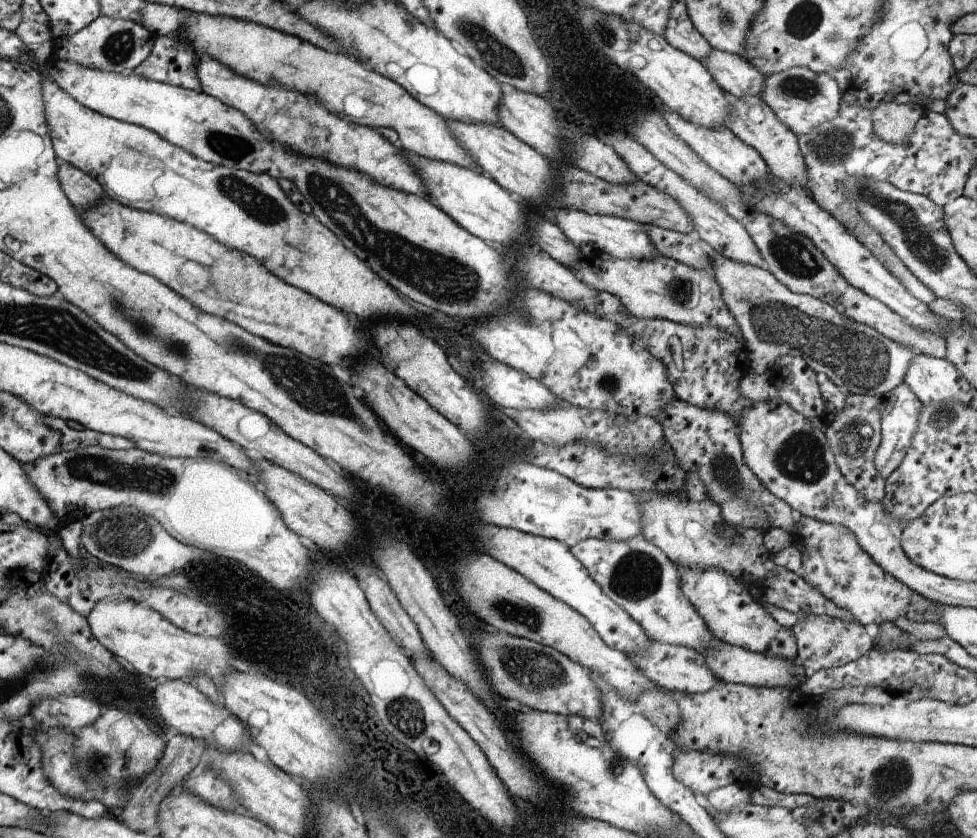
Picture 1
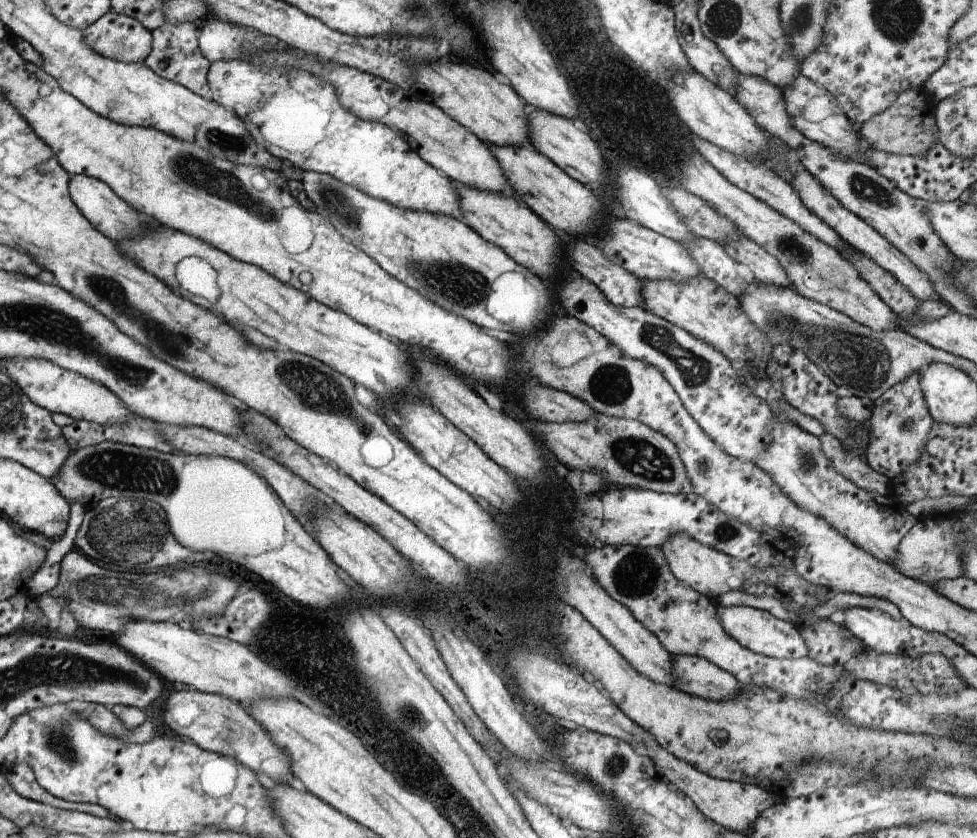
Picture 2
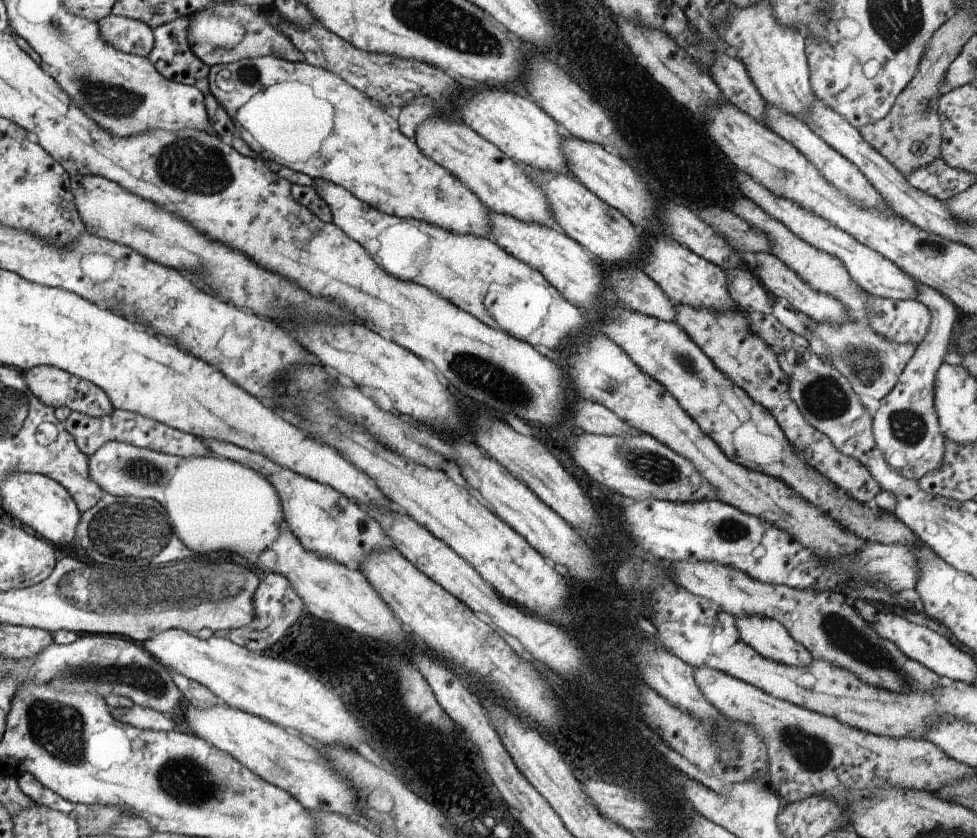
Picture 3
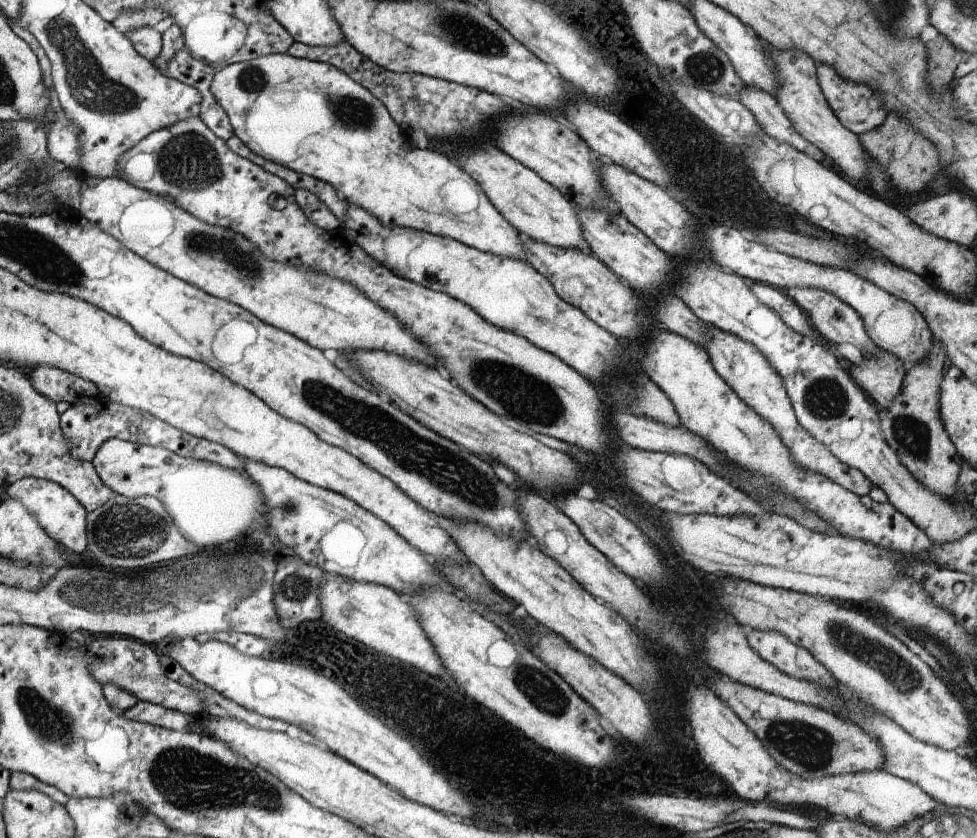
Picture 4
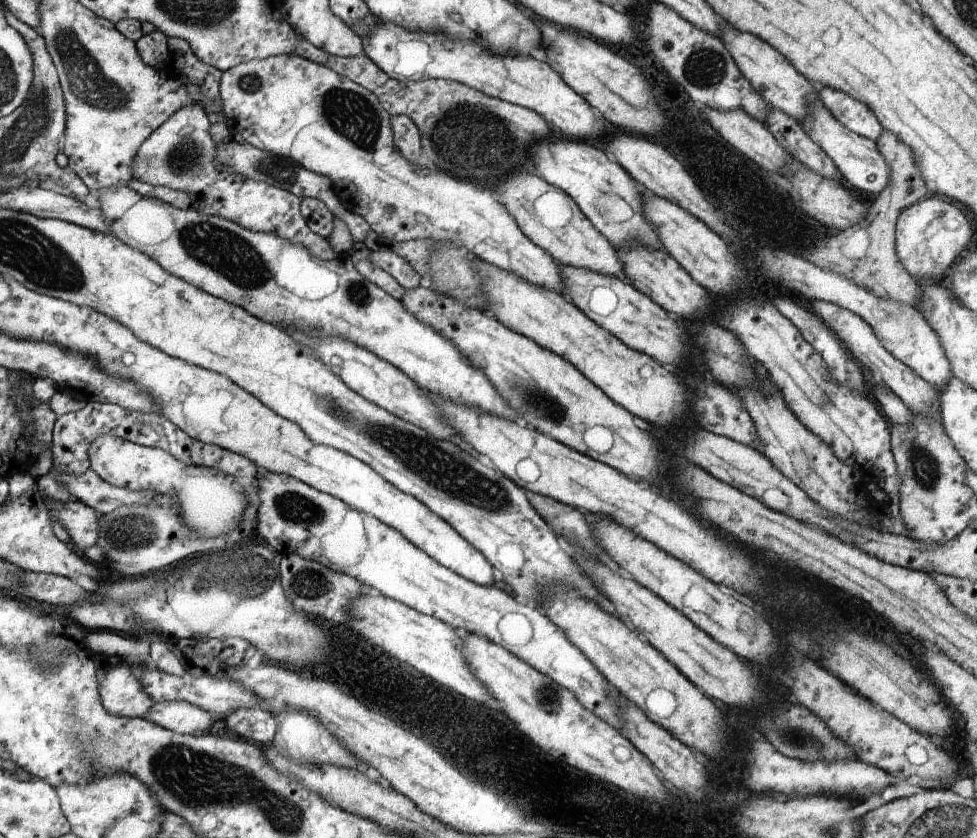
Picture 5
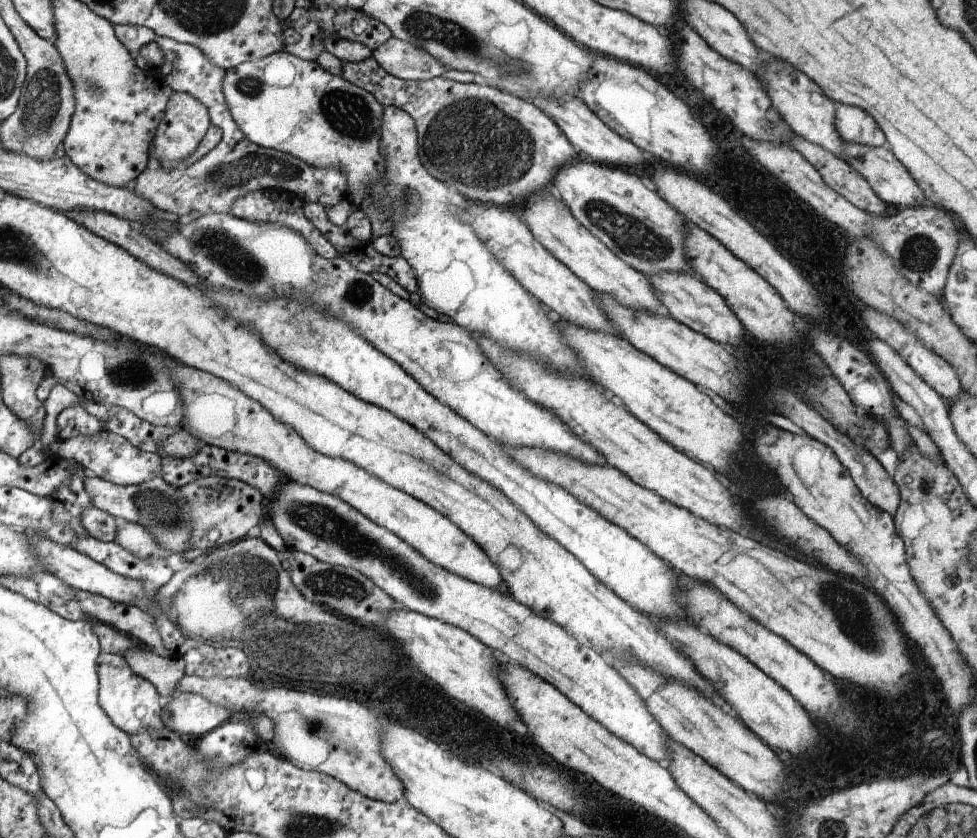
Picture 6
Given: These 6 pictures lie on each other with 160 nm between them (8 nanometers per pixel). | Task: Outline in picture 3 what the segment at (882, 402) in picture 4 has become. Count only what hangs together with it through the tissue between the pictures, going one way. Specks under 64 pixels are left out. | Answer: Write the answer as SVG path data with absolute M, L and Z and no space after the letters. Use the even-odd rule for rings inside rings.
M857 321L842 322L842 324L816 322L805 333L807 337L816 335L824 342L824 346L828 349L827 358L832 362L834 369L850 382L852 390L858 394L859 398L870 396L879 401L896 386L900 374L917 349L914 343L888 342L886 338L878 336L869 324L864 326Z

